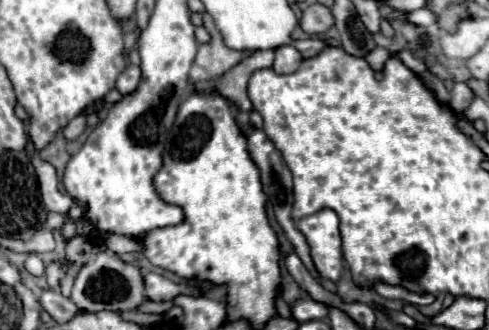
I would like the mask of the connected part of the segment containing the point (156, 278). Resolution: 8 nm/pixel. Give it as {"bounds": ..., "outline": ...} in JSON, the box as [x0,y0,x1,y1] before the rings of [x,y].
{"bounds":[144,274,202,302],"outline":[[[146,274],[144,276],[146,284],[146,296],[152,302],[166,302],[174,300],[180,294],[186,296],[202,296],[202,288],[196,284],[184,284],[184,282],[172,282],[160,274]]]}

